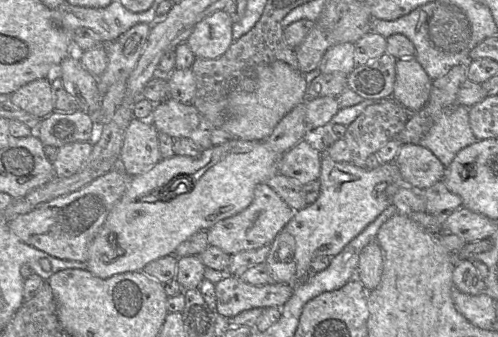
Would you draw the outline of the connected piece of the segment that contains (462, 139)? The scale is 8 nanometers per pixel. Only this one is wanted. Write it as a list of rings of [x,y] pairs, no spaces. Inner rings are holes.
[[[455,105],[435,115],[431,127],[418,144],[428,148],[448,167],[460,150],[477,141],[470,127],[468,108]]]

